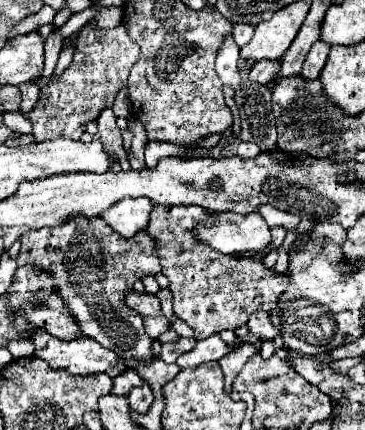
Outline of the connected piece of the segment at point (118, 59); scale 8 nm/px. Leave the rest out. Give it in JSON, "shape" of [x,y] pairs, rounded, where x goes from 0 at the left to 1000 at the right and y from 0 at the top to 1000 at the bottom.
{"shape":[[[255,56],[227,60],[205,102],[195,153],[156,186],[118,200],[90,256],[63,265],[90,288],[90,330],[145,326],[162,316],[216,326],[238,284],[266,279],[288,251],[310,247],[321,214],[348,195],[359,153],[381,140],[381,121],[381,102],[348,84],[337,56],[304,70],[255,65]]]}

